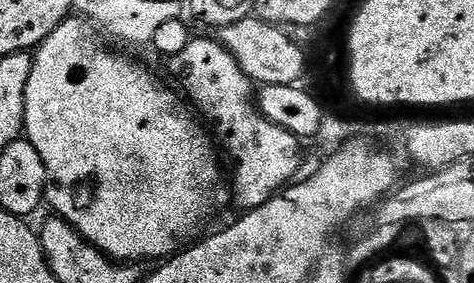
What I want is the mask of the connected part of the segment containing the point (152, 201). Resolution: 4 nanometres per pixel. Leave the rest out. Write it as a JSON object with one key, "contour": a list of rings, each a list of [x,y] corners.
{"contour":[[[70,17],[64,19],[43,40],[40,47],[36,48],[33,55],[31,81],[27,81],[25,90],[23,135],[31,145],[35,145],[35,149],[39,149],[39,157],[43,157],[43,165],[47,169],[45,197],[48,206],[53,206],[52,214],[56,218],[64,219],[81,234],[86,243],[97,247],[114,261],[120,261],[126,265],[141,265],[144,264],[144,259],[165,261],[178,254],[186,245],[192,244],[206,230],[204,227],[228,203],[231,203],[231,187],[227,182],[227,175],[221,172],[221,163],[217,160],[219,151],[214,140],[207,134],[206,128],[195,118],[194,112],[183,102],[182,96],[176,90],[173,92],[171,88],[164,87],[147,68],[140,67],[135,60],[128,59],[125,55],[116,55],[111,48],[105,47],[104,42],[106,43],[106,40],[102,38],[92,23],[81,17]]]}

